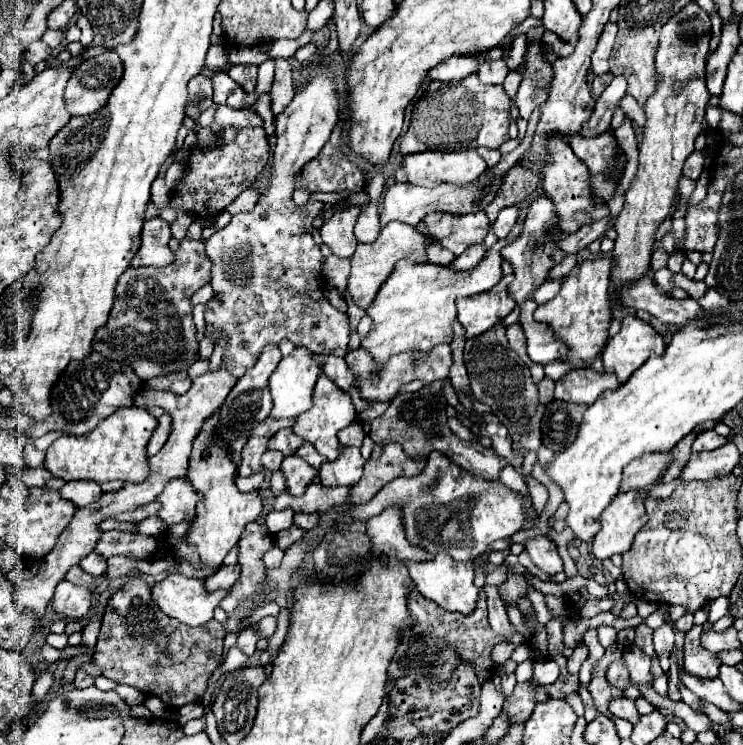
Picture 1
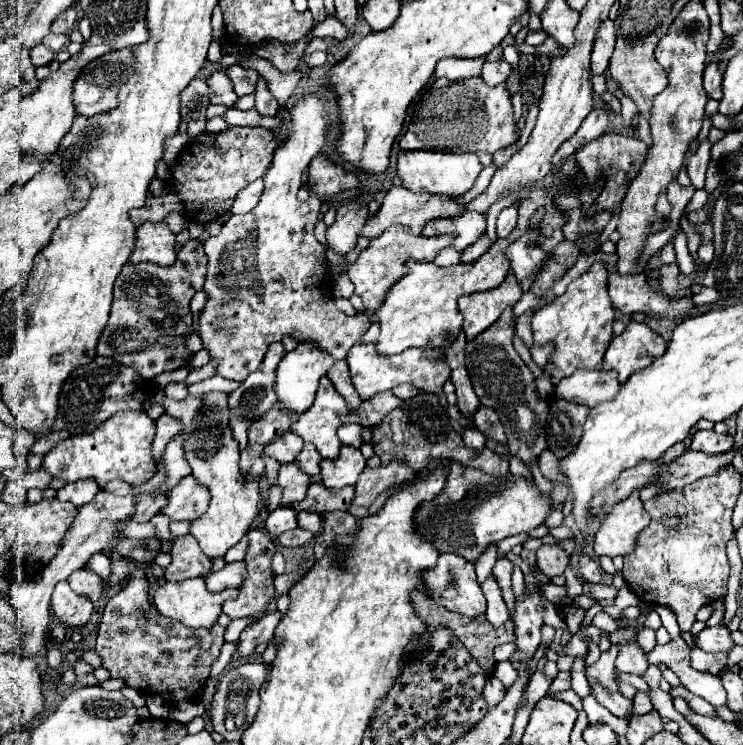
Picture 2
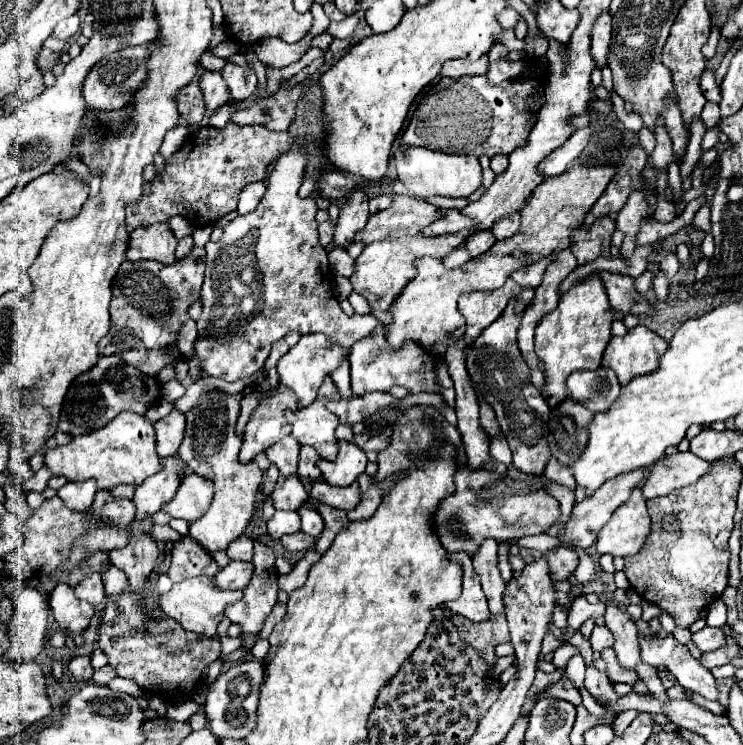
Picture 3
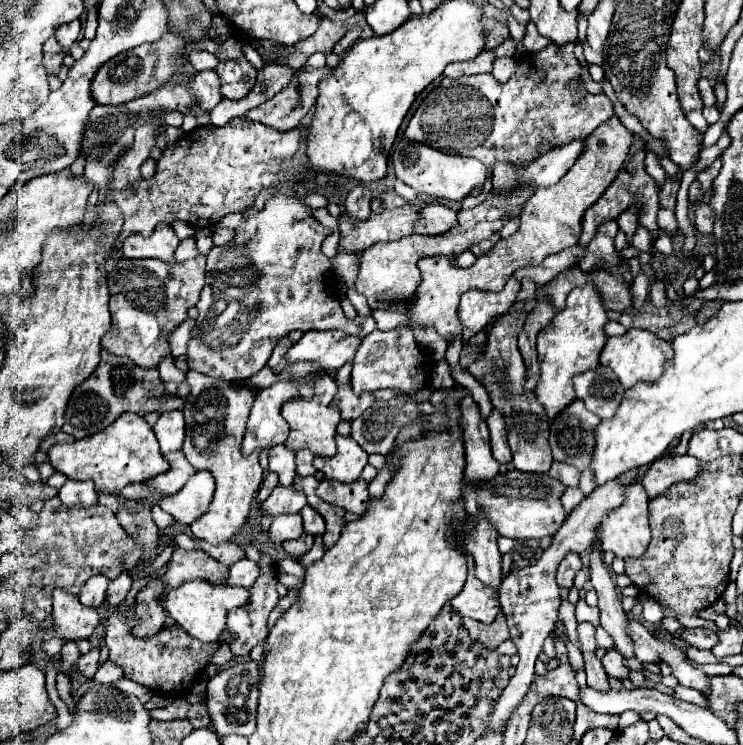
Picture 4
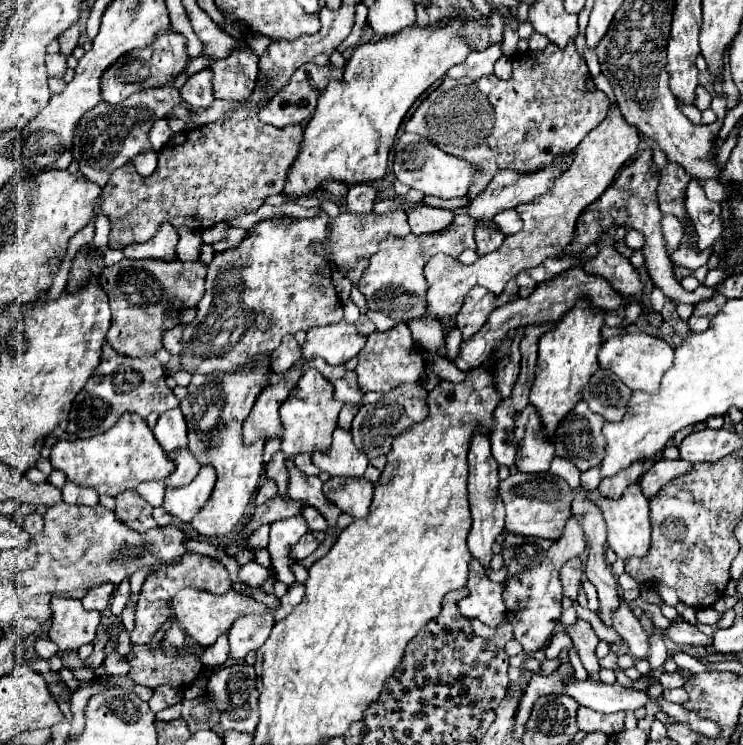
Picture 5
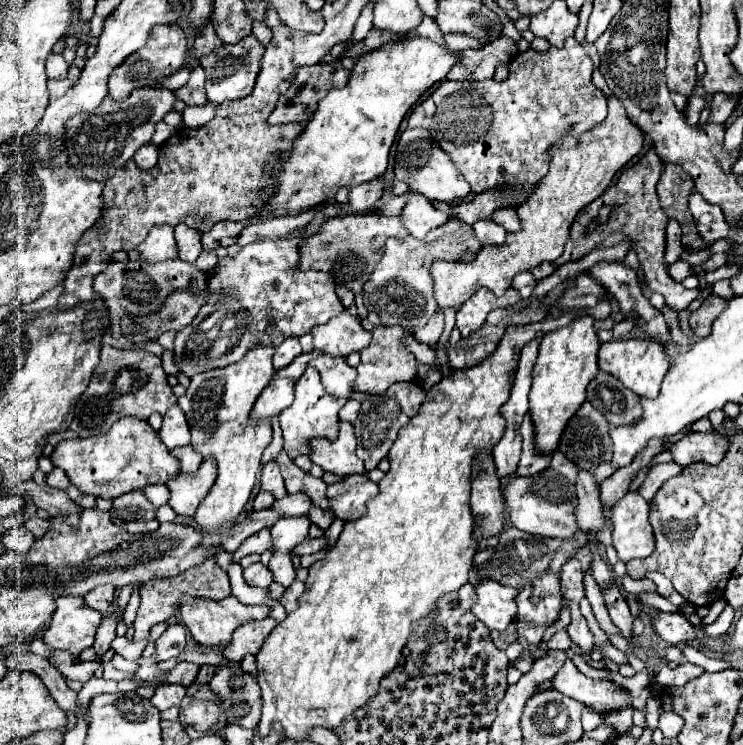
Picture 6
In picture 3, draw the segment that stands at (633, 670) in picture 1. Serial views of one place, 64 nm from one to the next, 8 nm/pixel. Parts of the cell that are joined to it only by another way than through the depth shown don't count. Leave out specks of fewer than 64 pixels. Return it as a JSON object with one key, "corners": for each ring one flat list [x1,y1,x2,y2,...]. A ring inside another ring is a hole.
{"corners":[[606,600,606,612,604,612,604,626,614,636,614,650,618,654,618,660,626,668,634,668,640,662,640,644,638,644,638,628,630,620,630,616,616,606,612,600]]}

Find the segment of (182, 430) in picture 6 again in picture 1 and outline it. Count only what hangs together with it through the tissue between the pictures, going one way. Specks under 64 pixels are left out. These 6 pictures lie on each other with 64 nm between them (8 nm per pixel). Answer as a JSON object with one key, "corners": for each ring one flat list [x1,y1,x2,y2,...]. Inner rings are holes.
{"corners":[[164,413,158,418,158,428,156,428,156,432,154,432,154,436,152,436,150,444,148,444,148,456,156,454,166,444,170,432,172,432,172,420,170,420,168,414]]}

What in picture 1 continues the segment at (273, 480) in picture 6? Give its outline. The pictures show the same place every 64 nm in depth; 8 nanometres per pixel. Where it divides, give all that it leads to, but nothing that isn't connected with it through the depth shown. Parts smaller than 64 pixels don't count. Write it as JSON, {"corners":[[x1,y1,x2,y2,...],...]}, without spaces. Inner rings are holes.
{"corners":[[284,428,280,432,276,432,270,440,268,440,268,450,278,450,284,456,292,456,296,454,296,450,304,444,302,438,298,438,292,428]]}

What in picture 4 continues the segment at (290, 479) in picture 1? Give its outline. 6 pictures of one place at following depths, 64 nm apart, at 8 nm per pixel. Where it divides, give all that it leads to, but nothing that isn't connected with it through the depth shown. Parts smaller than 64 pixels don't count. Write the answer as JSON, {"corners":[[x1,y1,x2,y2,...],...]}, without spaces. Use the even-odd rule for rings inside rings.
{"corners":[[276,486,274,492,260,504,260,514,280,516,280,514,298,514,306,506,306,496,296,492,292,486,280,488]]}

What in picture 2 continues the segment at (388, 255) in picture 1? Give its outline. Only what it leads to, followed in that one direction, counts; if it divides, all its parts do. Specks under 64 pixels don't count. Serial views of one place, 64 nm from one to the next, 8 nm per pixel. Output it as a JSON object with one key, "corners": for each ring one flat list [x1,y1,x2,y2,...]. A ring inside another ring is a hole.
{"corners":[[388,228,388,232,384,232,380,238,372,240,368,244,366,250,360,252,358,260,348,268,348,276,352,280,352,284,356,286,356,294,364,300,366,312,374,312,384,304,384,298,388,294,388,290,402,278,408,274,408,266,406,260,434,260,434,256,438,256,438,252,442,248,448,248,452,244,454,236,434,236,434,238,426,238,426,236,412,236,410,232,404,232,404,228]]}

